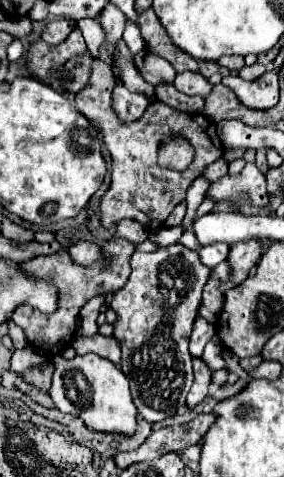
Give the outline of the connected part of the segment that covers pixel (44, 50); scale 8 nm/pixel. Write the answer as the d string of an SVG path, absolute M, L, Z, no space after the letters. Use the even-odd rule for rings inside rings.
M73 29L73 33L59 45L49 45L45 41L35 41L29 49L27 55L27 67L33 73L33 77L39 77L43 81L47 81L49 85L53 85L55 89L63 89L63 83L59 81L57 71L61 69L61 65L75 57L81 55L87 49L83 35L79 29Z

